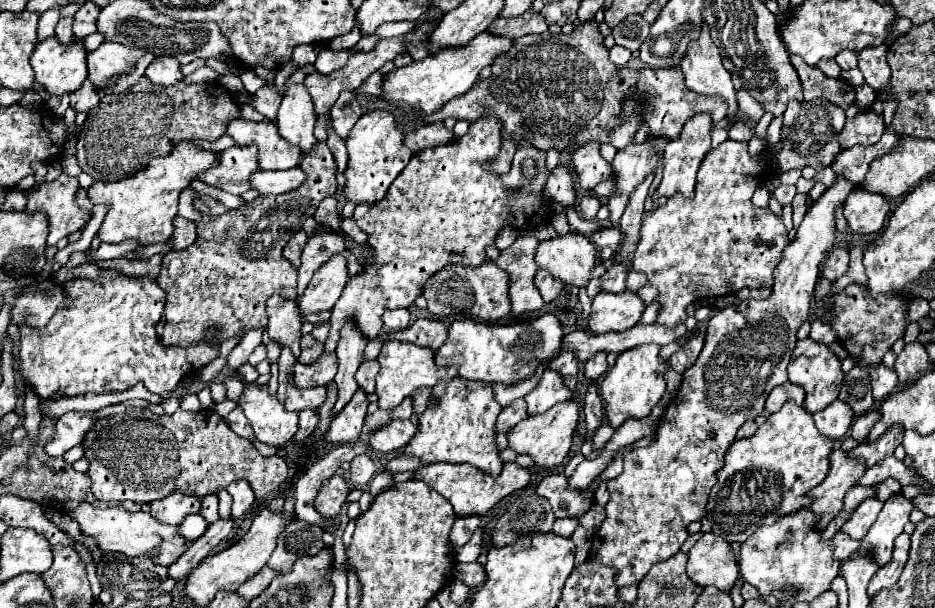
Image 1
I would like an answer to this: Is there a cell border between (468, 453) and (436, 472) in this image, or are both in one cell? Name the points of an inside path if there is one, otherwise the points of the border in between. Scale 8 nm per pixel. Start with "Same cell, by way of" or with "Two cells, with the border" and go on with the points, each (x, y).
Two cells, with the border (426, 464), (438, 462), (452, 464), (468, 463), (488, 473), (491, 477), (499, 476), (506, 464)

